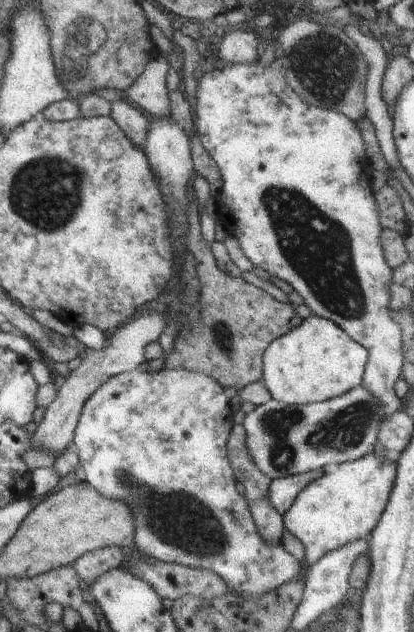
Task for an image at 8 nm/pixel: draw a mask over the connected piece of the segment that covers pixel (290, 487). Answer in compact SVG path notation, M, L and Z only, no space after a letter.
M325 471L317 473L303 473L300 475L289 475L270 482L268 501L272 507L283 516L303 487L313 479L325 474Z

